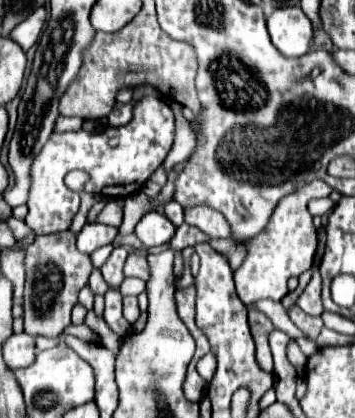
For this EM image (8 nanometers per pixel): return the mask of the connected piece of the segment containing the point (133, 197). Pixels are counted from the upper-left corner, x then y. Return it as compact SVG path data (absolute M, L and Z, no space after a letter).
M137 191L137 193L131 193L127 199L125 199L125 217L123 217L123 223L119 227L119 233L121 235L127 235L127 233L133 233L135 225L139 223L139 219L149 211L149 197L143 193L143 191Z

